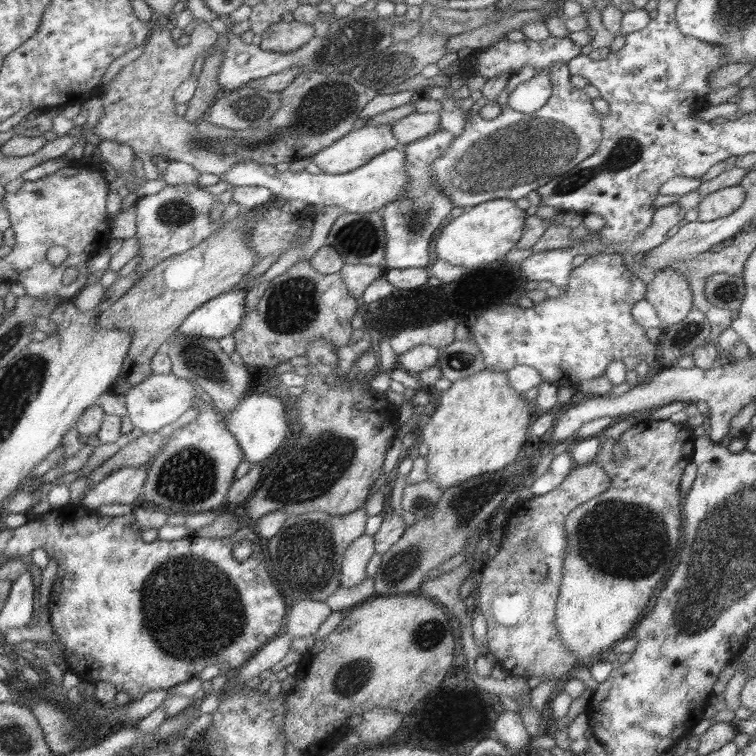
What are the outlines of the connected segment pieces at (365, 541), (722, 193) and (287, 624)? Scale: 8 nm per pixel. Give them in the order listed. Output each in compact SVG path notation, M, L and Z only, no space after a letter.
M363 534L349 544L341 563L340 585L344 588L358 586L366 577L366 564L374 554L374 541Z
M741 185L726 186L715 190L715 192L705 195L697 204L696 220L707 222L727 216L740 208L744 198L745 192Z
M296 600L286 614L283 631L292 638L311 636L331 612L325 601Z

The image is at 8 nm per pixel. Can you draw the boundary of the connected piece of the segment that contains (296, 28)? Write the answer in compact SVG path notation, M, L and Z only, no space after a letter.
M280 21L269 26L263 35L256 39L256 43L261 50L282 54L298 50L313 36L314 28L311 24Z

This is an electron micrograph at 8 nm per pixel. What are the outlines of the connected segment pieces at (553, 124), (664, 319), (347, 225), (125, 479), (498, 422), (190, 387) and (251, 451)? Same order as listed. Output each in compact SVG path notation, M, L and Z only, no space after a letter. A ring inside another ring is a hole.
M555 62L546 69L552 92L539 111L523 115L507 105L509 94L517 84L537 74L531 66L523 66L510 74L505 88L493 101L501 107L501 113L493 120L479 116L478 111L488 103L487 98L479 98L468 112L463 131L430 163L428 172L432 182L442 188L453 207L468 209L495 198L516 201L574 168L599 146L602 116L595 112L591 99L582 90L573 88L568 67L563 62Z
M665 267L645 286L644 299L653 305L661 328L683 320L693 307L692 294L683 274Z
M342 212L331 225L325 244L332 246L344 263L382 265L384 232L380 212Z
M141 465L113 470L109 476L85 492L81 499L83 507L96 510L101 505L131 505L141 492L147 469L148 465Z
M485 367L471 376L451 382L447 390L442 391L439 405L427 417L421 430L422 442L426 444L428 453L427 480L440 489L457 486L467 478L479 476L485 472L495 472L509 465L517 458L519 450L529 439L529 404L525 397L509 386L507 371L487 370Z
M151 373L143 382L129 388L124 397L126 415L130 418L132 426L139 428L143 433L153 433L166 424L175 422L185 410L190 408L193 397L200 395L200 391L193 382L179 378L175 374Z
M266 393L246 394L239 405L225 418L226 428L237 441L239 448L243 451L244 460L255 464L269 458L285 440L289 428L285 421L285 408L279 401L279 397Z

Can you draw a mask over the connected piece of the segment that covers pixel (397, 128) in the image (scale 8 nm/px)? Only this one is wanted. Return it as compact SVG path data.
M411 112L409 116L391 122L391 131L401 147L413 140L419 140L421 136L435 133L440 128L439 120L437 112Z

